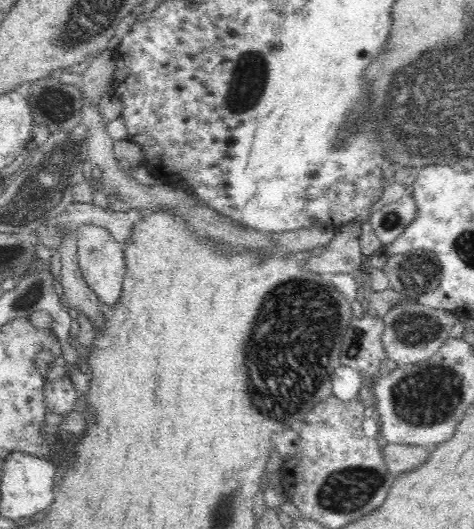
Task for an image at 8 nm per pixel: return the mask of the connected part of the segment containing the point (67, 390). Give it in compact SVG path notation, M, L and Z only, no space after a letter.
M69 376L47 380L44 388L44 405L50 413L64 416L76 409L79 395Z

